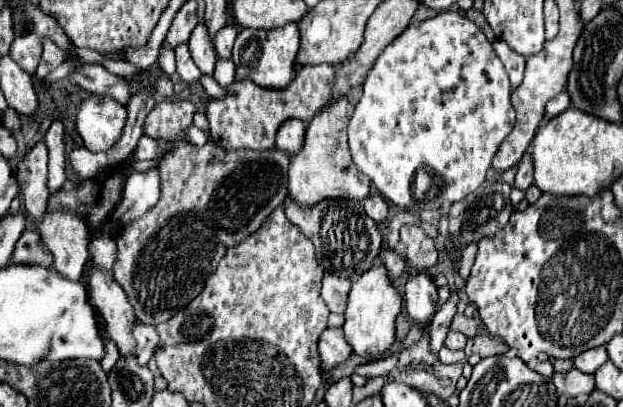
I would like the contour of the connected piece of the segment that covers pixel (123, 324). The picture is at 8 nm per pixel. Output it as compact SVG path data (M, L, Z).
M89 266L87 272L87 290L89 302L95 306L97 314L105 322L105 332L111 340L117 342L121 356L135 354L135 342L131 338L131 326L135 324L135 314L123 288L115 282L109 270Z

